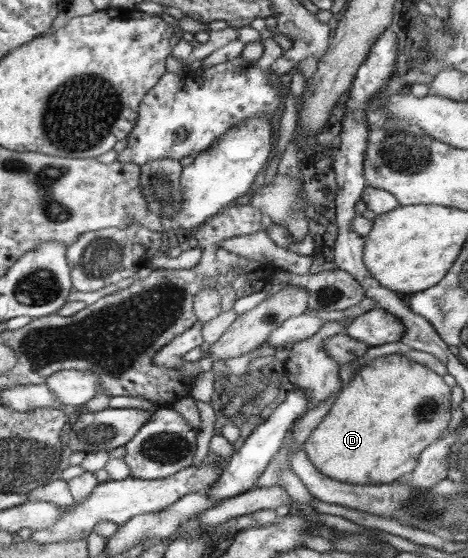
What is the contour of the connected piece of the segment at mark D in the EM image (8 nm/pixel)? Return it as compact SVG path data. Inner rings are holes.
M399 354L389 355L387 358L378 357L361 366L343 388L344 390L336 394L337 399L331 405L329 413L321 419L321 423L303 445L309 460L329 478L362 485L396 482L413 472L421 452L436 442L437 437L449 426L452 388L439 374Z

